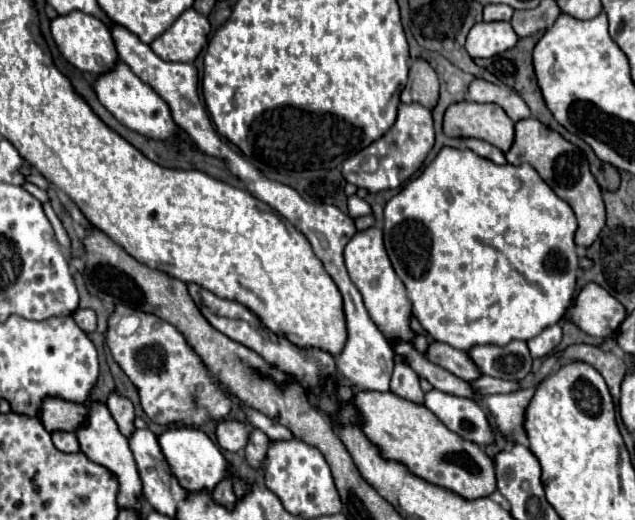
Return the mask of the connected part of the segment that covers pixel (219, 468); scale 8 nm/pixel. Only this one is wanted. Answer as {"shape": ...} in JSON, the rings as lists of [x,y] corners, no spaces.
{"shape":[[[179,426],[179,428],[169,428],[165,434],[159,436],[159,446],[171,466],[171,472],[179,478],[179,484],[191,492],[215,492],[215,486],[227,478],[231,478],[233,482],[233,490],[235,496],[241,500],[243,496],[251,494],[251,484],[241,478],[235,468],[225,460],[225,456],[221,454],[221,450],[207,438],[207,434],[203,434],[197,428],[187,428],[187,426]]]}

